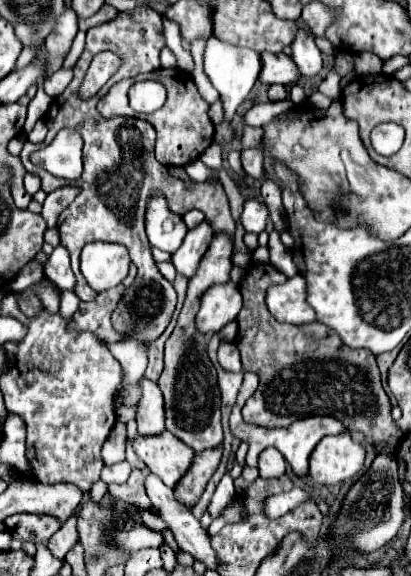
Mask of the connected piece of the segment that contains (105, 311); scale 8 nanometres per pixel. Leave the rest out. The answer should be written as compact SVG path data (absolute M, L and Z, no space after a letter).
M121 283L116 288L98 292L92 302L80 302L80 308L72 316L70 330L92 330L106 342L118 342L120 334L112 328L111 315L128 287Z

